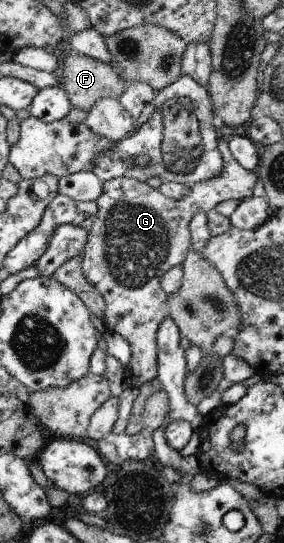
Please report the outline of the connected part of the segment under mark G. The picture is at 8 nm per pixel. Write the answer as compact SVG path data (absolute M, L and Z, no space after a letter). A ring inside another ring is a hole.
M224 129L220 140L222 152L226 153L226 169L219 178L194 184L186 198L174 199L161 194L146 182L136 178L108 180L104 183L103 194L97 199L98 215L88 230L88 239L81 254L81 266L86 281L101 294L106 306L104 319L107 330L121 335L132 348L129 366L125 366L125 387L139 388L157 375L157 329L170 315L167 295L161 289L161 277L171 269L183 265L191 249L189 224L195 213L209 212L226 200L241 201L253 195L257 172L244 169L228 149L229 131Z

